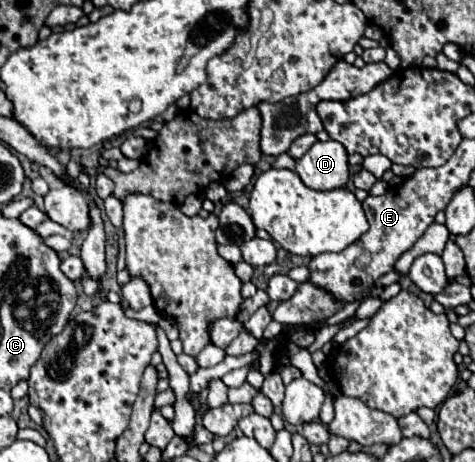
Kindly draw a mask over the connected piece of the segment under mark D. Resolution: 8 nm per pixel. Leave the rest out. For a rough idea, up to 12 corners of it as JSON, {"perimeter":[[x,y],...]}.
{"perimeter":[[315,142],[295,172],[313,190],[349,180],[345,146]]}

